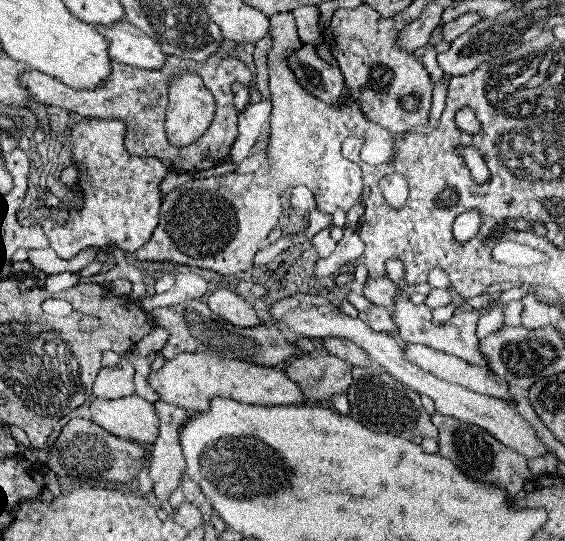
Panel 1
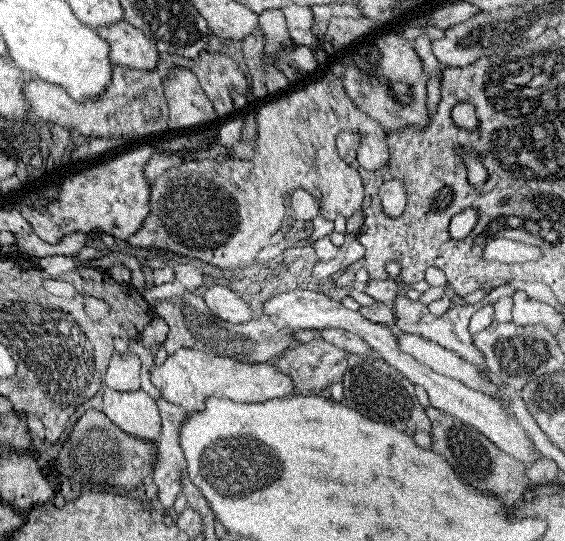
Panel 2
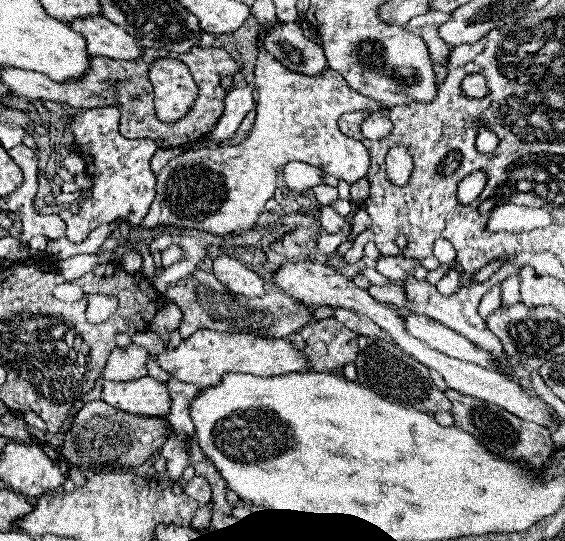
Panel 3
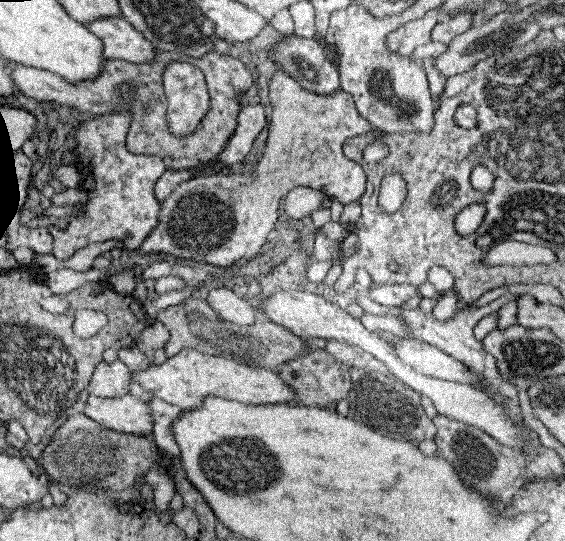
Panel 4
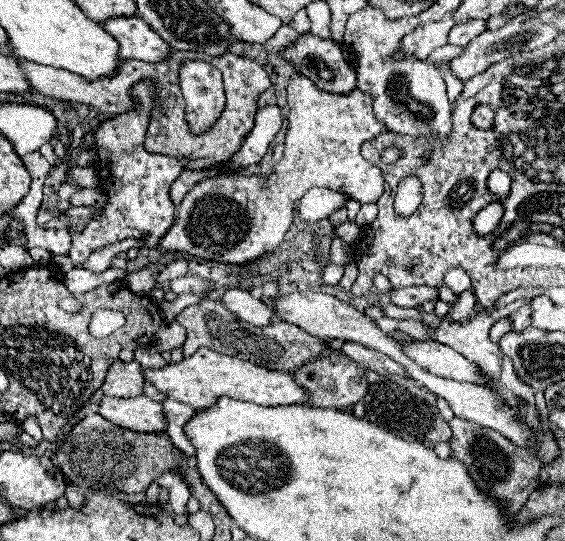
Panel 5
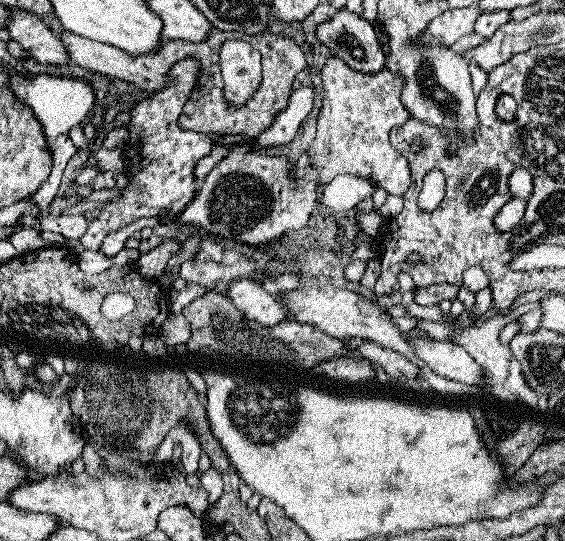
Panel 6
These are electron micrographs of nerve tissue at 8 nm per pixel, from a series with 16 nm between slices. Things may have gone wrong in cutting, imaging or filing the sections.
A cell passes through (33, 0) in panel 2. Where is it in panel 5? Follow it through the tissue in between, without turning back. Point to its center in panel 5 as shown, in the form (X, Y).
(46, 26)

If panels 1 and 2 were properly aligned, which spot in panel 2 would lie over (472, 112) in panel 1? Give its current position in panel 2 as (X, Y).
(470, 108)

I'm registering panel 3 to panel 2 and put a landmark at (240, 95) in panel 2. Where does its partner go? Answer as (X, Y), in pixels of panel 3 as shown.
(228, 75)

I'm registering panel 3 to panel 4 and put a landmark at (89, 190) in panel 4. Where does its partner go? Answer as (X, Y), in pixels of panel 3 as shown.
(94, 175)

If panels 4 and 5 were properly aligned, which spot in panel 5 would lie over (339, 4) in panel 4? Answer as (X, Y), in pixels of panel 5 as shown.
(357, 6)

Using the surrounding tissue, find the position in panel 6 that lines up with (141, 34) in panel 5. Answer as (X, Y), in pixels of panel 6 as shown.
(186, 14)

